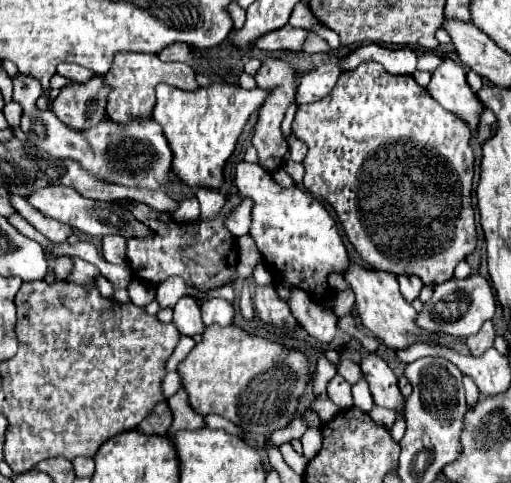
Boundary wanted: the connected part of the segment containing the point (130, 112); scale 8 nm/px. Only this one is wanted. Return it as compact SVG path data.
M119 52L113 60L113 68L105 74L105 84L111 88L107 96L107 118L117 124L127 124L129 120L139 120L139 118L151 118L155 108L155 86L161 82L191 92L199 88L195 72L187 64L161 62L157 54Z

